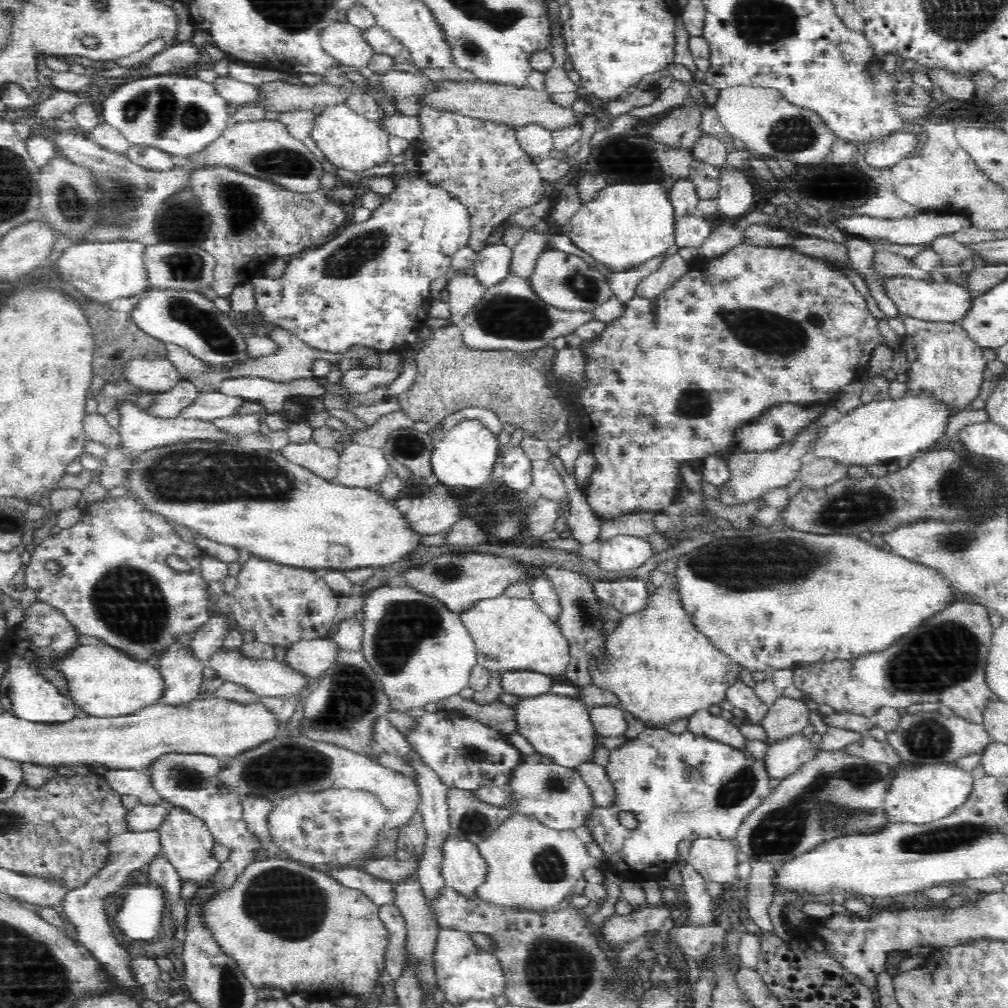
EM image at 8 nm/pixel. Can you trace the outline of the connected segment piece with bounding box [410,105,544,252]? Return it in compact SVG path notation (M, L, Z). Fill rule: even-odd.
M433 105L417 114L418 138L412 140L419 178L440 189L468 211L470 234L466 246L480 252L497 239L511 216L534 206L544 196L544 179L537 164L518 142L517 129L494 121L460 117L454 110Z

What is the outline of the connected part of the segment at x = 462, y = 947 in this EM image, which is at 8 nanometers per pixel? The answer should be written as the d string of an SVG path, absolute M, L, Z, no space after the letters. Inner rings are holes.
M452 929L438 931L432 965L436 984L445 993L446 1000L456 1006L470 998L486 1000L502 995L504 975L494 956L474 945L466 933Z

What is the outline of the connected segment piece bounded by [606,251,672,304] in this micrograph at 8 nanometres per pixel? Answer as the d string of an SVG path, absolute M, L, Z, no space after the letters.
M669 251L662 252L662 254L655 256L653 259L648 259L645 263L627 271L614 272L607 270L613 295L624 304L635 298L636 286L641 282L642 278L646 278L649 274L656 272L670 255L672 254Z

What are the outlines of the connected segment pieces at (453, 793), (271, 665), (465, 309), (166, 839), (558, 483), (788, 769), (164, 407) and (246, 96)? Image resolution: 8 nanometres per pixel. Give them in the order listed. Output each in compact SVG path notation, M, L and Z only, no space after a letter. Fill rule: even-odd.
M451 789L447 802L453 837L474 844L488 839L512 814L509 809L482 801L474 790Z
M224 646L212 652L205 661L214 670L216 677L224 680L243 684L244 687L263 696L282 696L282 694L297 694L306 685L307 680L302 679L298 673L288 669L283 662L256 660L246 656L240 649L230 649Z
M451 273L445 290L449 294L452 324L457 326L459 321L478 303L487 287L484 287L475 276Z
M173 806L164 814L158 828L159 843L166 858L177 868L181 878L195 880L199 885L216 872L218 862L211 856L215 846L212 836L208 833L204 821L194 813L181 807Z
M546 458L532 461L533 484L544 498L560 501L566 497L566 489L554 464Z
M802 733L768 743L765 754L766 766L772 779L783 779L799 770L802 765L814 760L820 752L818 738L808 739Z
M180 381L174 388L162 393L154 393L146 406L136 404L136 409L150 417L176 420L188 410L202 394L188 381Z
M232 74L227 76L218 76L212 87L217 96L220 96L229 105L244 105L247 103L255 103L259 98L258 89L255 85L251 85L246 80L240 80Z

